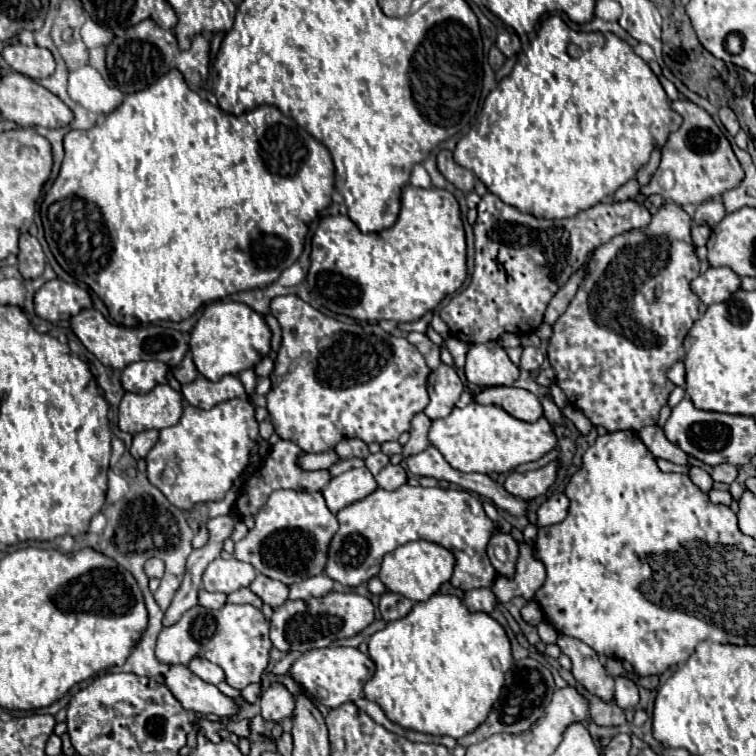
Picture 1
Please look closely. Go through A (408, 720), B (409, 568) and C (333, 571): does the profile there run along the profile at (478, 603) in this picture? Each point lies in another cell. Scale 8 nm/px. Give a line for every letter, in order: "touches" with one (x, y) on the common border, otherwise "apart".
A: touches (473, 610)
B: apart
C: touches (477, 588)

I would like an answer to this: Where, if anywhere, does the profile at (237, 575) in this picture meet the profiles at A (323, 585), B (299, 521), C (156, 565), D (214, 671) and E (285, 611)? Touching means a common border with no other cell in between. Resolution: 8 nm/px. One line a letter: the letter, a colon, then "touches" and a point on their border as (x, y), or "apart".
A: apart
B: touches (245, 562)
C: apart
D: apart
E: apart

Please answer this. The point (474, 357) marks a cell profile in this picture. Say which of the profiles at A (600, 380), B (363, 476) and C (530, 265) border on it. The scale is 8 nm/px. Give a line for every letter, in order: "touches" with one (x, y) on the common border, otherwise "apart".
A: apart
B: apart
C: touches (482, 343)

